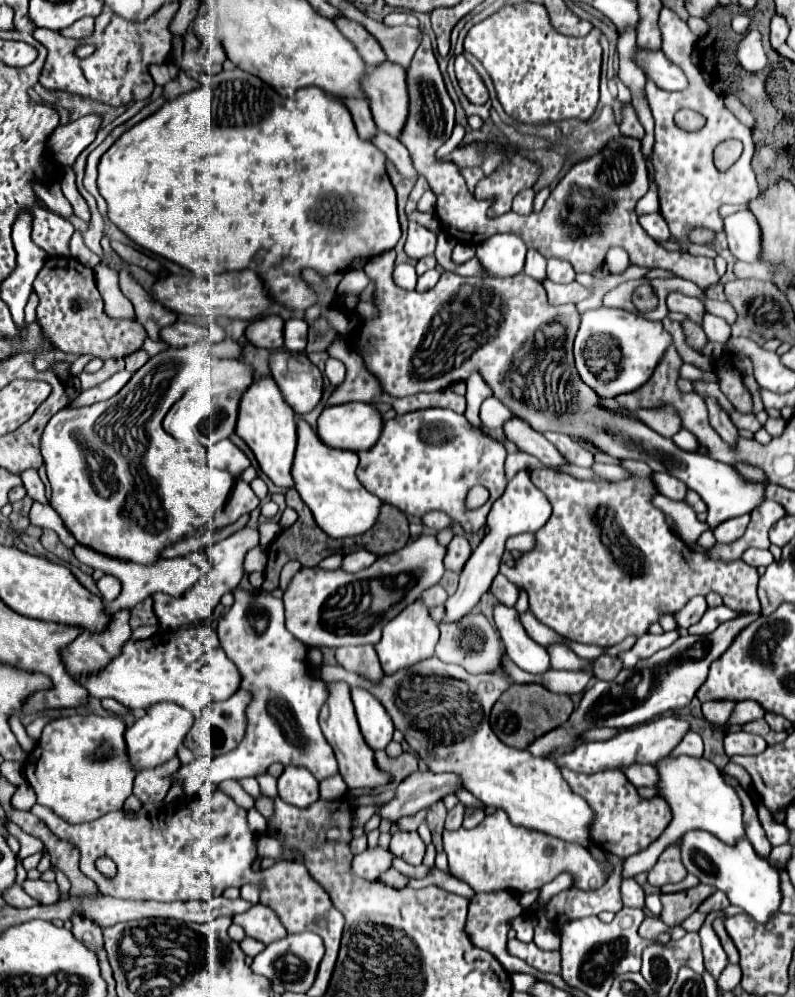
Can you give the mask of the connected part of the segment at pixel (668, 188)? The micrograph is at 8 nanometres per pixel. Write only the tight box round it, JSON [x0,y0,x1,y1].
[647,82,759,250]

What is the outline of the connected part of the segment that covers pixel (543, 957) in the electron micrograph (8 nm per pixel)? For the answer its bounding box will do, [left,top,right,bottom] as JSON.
[507,940,561,974]

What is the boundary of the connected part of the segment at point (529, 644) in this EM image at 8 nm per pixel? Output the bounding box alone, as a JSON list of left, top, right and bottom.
[493,604,549,674]

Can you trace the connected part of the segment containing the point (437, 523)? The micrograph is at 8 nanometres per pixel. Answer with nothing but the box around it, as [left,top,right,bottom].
[423,512,451,532]

